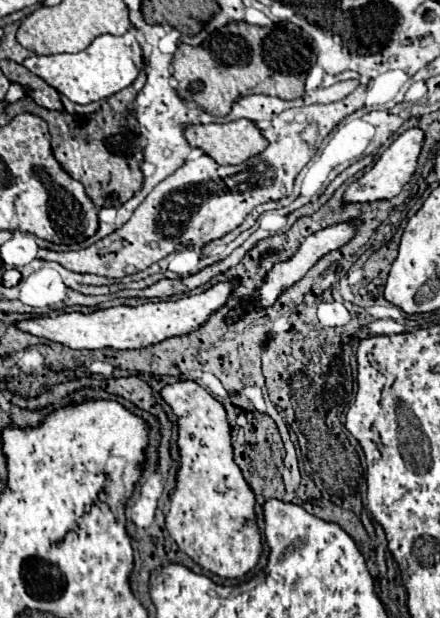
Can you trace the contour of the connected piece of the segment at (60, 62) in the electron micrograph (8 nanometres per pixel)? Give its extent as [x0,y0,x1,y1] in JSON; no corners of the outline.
[23,28,143,104]

